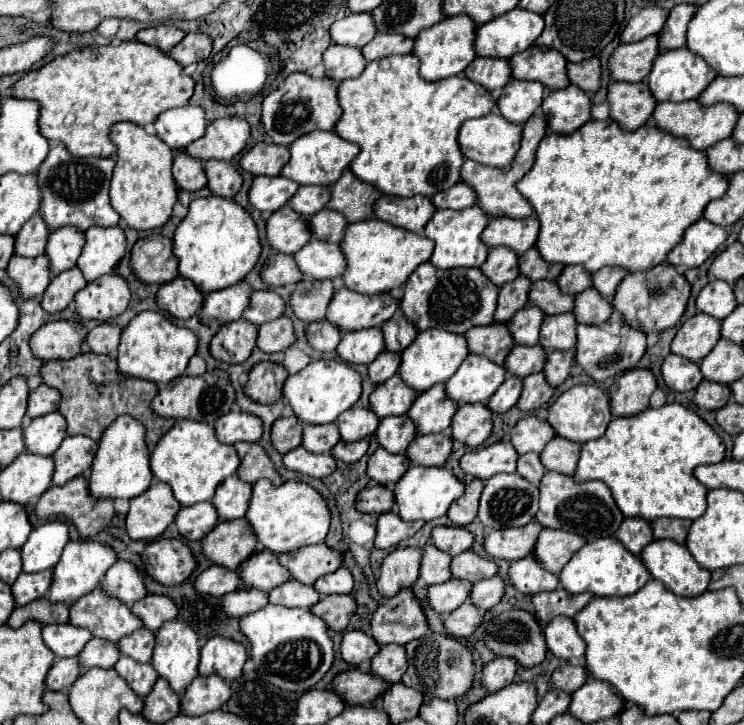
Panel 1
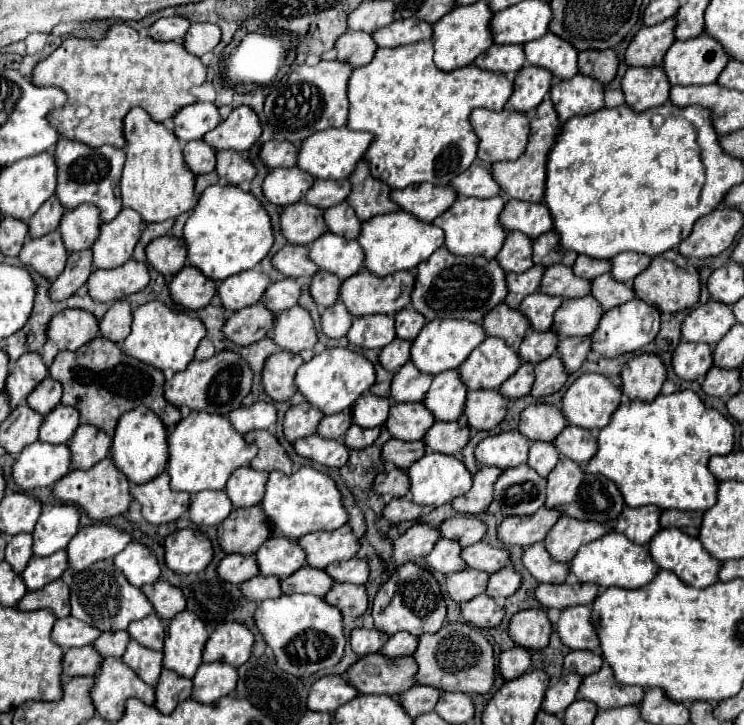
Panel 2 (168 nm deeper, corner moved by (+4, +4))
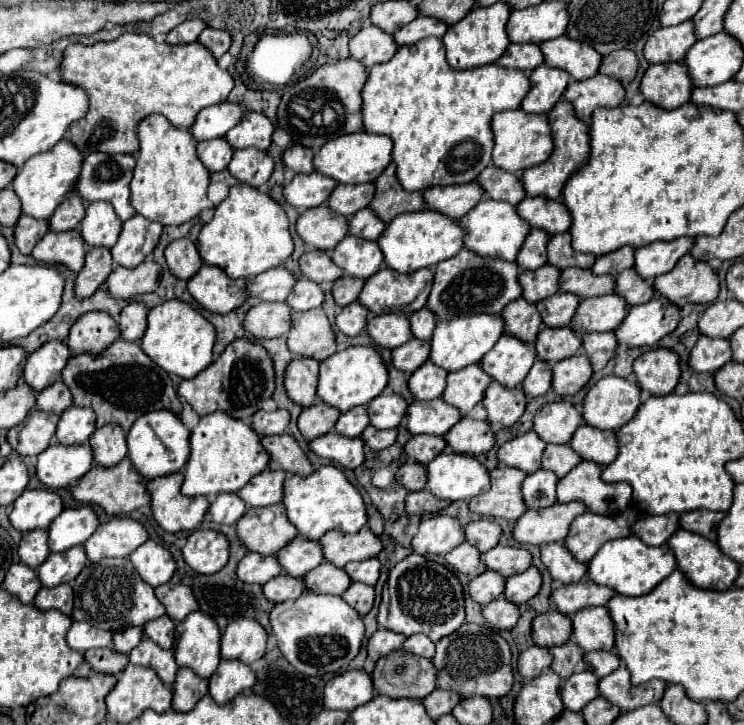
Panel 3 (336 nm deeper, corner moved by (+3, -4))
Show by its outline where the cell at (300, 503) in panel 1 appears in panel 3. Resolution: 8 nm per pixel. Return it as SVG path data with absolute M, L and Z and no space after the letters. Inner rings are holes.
M324 465L308 477L286 477L282 503L286 507L288 521L298 529L298 535L310 541L318 541L332 529L358 533L366 525L366 505L362 501L362 495L348 483L344 473L332 465Z

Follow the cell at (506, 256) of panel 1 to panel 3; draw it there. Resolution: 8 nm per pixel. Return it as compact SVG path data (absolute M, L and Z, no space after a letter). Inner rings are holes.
M530 231L526 241L522 243L516 263L520 269L538 269L546 263L546 241L548 235L544 231Z

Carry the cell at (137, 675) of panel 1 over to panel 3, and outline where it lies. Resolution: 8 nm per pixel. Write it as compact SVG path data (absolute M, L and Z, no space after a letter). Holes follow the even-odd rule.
M142 639L140 645L130 651L128 655L130 663L134 665L142 665L142 667L150 667L156 671L156 675L160 677L160 681L168 687L174 683L174 673L178 671L178 665L174 661L174 653L172 649L164 651L164 649L158 649L158 645L154 645L150 639Z

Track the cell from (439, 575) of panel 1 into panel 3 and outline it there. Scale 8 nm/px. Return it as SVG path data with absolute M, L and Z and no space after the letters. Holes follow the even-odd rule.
M464 541L458 547L454 547L450 553L446 553L444 561L450 569L464 573L468 577L476 577L486 571L486 567L480 563L478 557L480 557L480 553L468 541Z

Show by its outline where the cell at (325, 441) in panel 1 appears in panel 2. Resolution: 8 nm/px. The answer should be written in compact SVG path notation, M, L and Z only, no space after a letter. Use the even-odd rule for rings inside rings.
M345 409L337 415L327 415L321 423L319 423L319 429L317 433L323 435L323 437L329 437L329 439L343 439L347 429L353 425L353 415L351 415L351 409Z

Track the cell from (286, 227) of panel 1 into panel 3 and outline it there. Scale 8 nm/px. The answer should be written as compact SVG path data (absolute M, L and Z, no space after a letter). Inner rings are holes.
M320 205L304 211L298 217L296 233L310 247L330 251L334 249L334 245L338 245L338 241L346 237L346 231L348 231L346 223L348 219L326 209L326 205Z

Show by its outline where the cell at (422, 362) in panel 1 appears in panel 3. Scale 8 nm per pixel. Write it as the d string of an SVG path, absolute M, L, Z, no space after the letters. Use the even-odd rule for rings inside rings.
M478 315L478 317L456 317L452 321L440 321L434 329L432 341L430 341L430 355L428 359L442 367L444 371L460 371L466 365L478 363L500 339L502 335L502 317L490 317L490 315Z

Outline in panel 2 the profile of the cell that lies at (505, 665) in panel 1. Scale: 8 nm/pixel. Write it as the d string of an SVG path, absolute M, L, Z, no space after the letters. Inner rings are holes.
M515 645L513 649L503 651L499 655L499 669L501 669L501 675L507 681L523 675L525 671L531 669L531 653L529 653L529 649L525 649L521 645Z

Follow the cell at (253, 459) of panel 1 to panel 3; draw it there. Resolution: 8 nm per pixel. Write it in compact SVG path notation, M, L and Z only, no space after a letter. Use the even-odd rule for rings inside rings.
M288 433L262 437L262 447L270 453L268 469L286 471L292 475L310 475L312 467L304 455L304 451L298 447L296 439Z

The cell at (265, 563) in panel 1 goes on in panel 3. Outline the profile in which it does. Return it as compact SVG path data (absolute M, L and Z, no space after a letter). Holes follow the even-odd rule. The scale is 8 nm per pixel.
M294 537L276 553L276 557L284 573L290 577L302 577L302 573L318 567L324 559L322 551L318 549L318 541L302 541L302 537Z

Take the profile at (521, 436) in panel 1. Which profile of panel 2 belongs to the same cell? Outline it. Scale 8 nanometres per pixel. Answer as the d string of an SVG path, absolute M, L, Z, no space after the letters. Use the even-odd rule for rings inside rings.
M537 403L529 405L521 413L519 431L529 441L553 441L563 429L567 421L559 407L553 407L549 403Z

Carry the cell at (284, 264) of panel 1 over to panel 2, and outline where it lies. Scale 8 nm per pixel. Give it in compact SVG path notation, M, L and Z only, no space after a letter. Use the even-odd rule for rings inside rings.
M285 245L273 259L273 265L287 277L313 277L319 269L309 261L307 245Z

